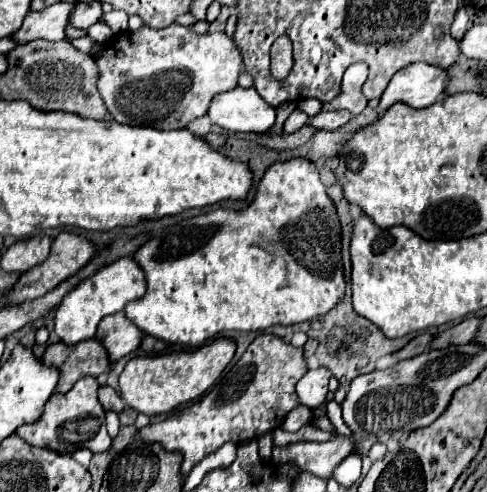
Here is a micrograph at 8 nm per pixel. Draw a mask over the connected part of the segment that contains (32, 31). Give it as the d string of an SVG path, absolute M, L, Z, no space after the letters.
M57 2L51 4L43 10L31 10L27 12L23 26L19 28L19 32L13 34L13 38L19 44L27 44L31 40L51 40L51 42L59 42L59 40L69 40L65 36L65 28L69 26L69 16L75 10L77 2Z

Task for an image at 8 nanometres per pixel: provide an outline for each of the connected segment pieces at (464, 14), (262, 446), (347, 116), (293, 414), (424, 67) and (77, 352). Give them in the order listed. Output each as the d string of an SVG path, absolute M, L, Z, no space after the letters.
M465 4L462 5L462 7L459 8L459 10L456 12L454 21L451 25L451 36L457 40L460 41L461 38L464 36L467 26L469 22L469 12L468 9L465 8Z
M273 434L259 436L259 454L263 460L271 458L271 450L273 450Z
M337 110L337 112L319 112L317 116L309 118L311 126L317 130L337 130L351 120L351 112Z
M297 406L295 410L291 410L291 412L285 416L281 428L287 430L287 432L297 432L297 430L303 428L305 424L309 424L311 420L313 420L313 412L311 412L307 406Z
M415 62L411 66L401 68L385 88L377 112L383 116L393 104L403 102L411 108L427 108L431 106L447 84L447 72L443 68Z
M91 338L85 342L79 342L69 358L59 366L61 378L57 384L57 392L67 392L77 380L85 376L99 376L103 372L111 372L111 360L107 358L105 346Z

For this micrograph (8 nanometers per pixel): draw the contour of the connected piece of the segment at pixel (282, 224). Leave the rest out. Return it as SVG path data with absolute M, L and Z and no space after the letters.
M293 158L287 162L271 164L259 182L253 202L247 208L237 210L237 208L221 206L209 214L181 220L179 224L173 224L169 228L155 232L155 236L147 244L143 244L139 248L139 252L135 252L135 260L141 264L143 272L147 272L147 292L125 308L127 318L133 320L137 324L137 328L141 328L149 336L155 336L155 338L161 338L161 340L167 340L173 344L191 346L191 348L201 346L205 340L215 338L219 332L257 332L257 330L267 330L277 324L291 326L291 324L311 322L311 320L327 314L329 310L333 310L345 294L345 274L343 274L343 260L341 260L341 222L337 216L335 202L329 198L323 182L321 182L317 166L307 158Z

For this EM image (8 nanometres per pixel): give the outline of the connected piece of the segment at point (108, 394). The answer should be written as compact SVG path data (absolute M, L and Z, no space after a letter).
M101 386L101 388L99 388L99 400L101 400L101 404L103 404L105 410L113 410L113 412L117 412L117 414L121 414L121 412L125 410L125 402L123 402L121 396L119 396L113 388L109 388L109 386Z

